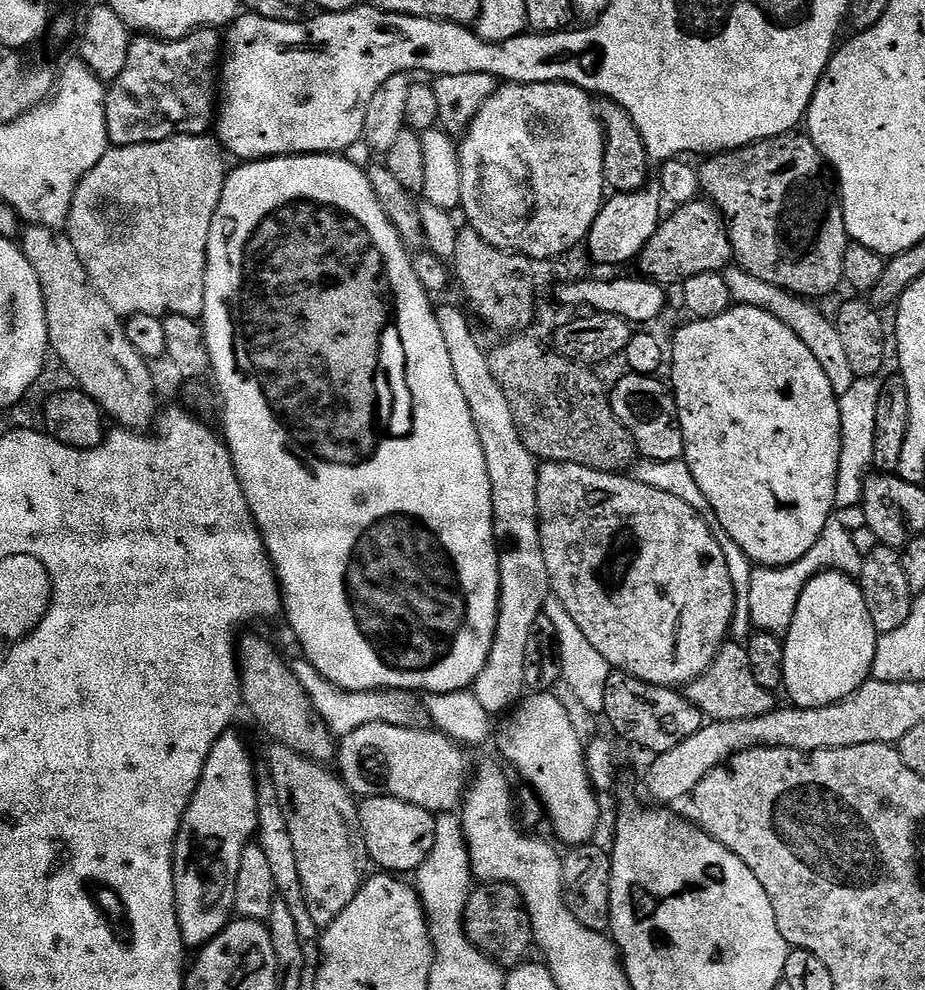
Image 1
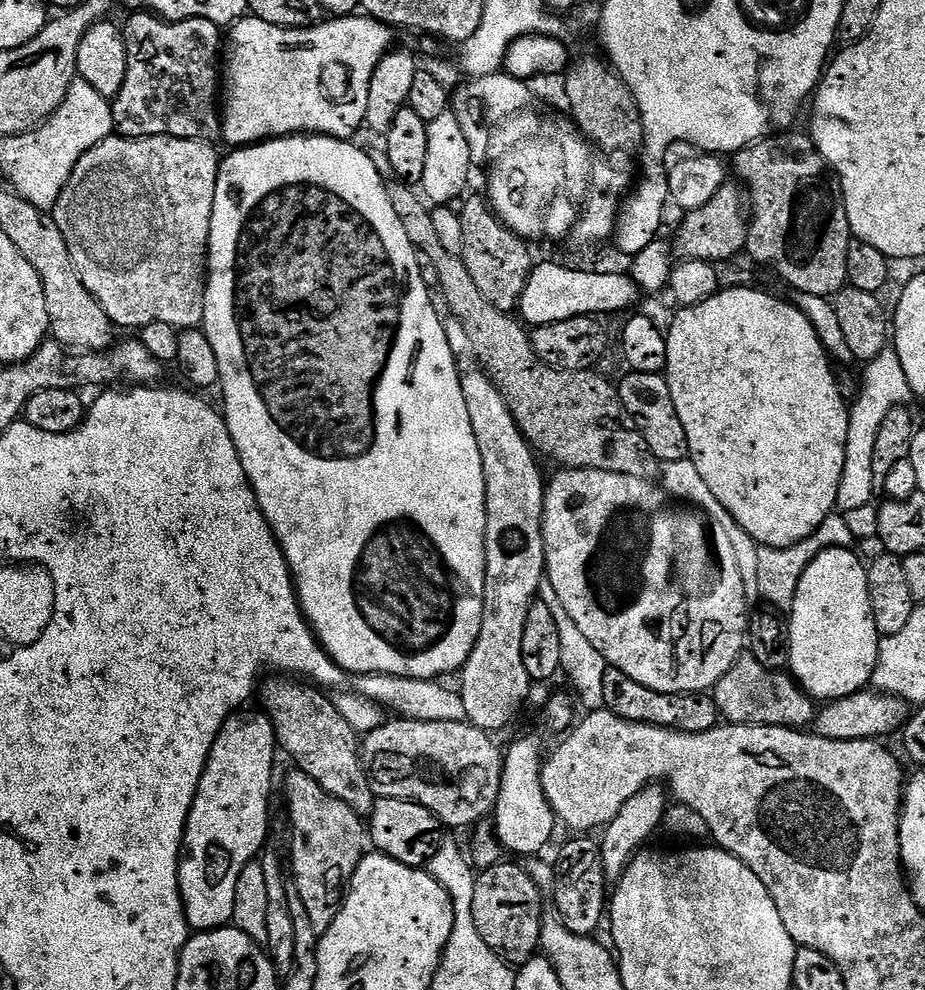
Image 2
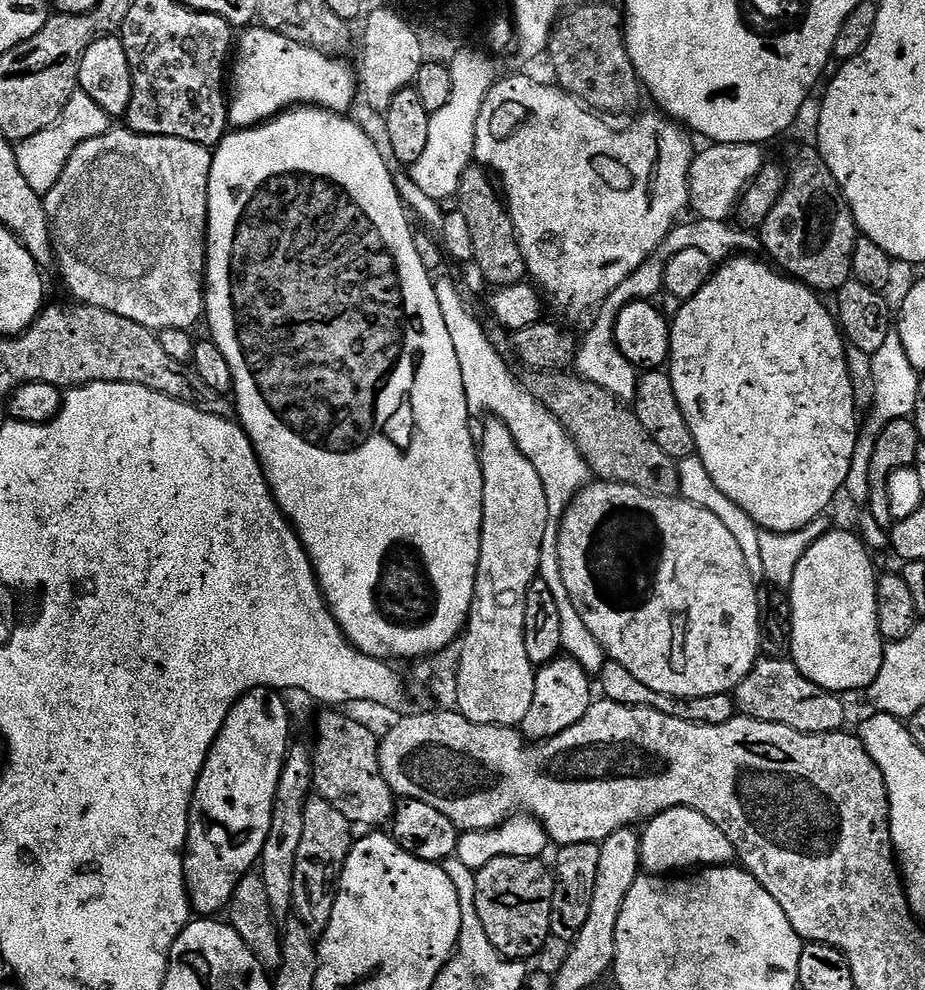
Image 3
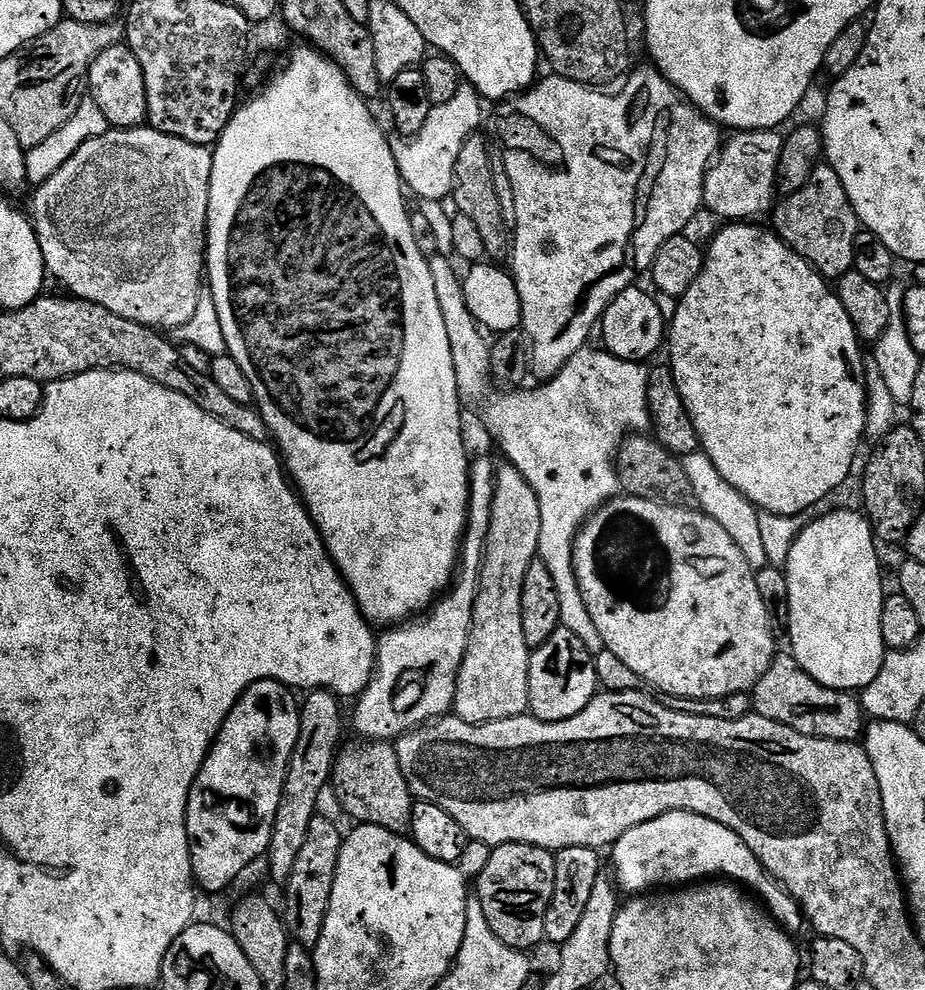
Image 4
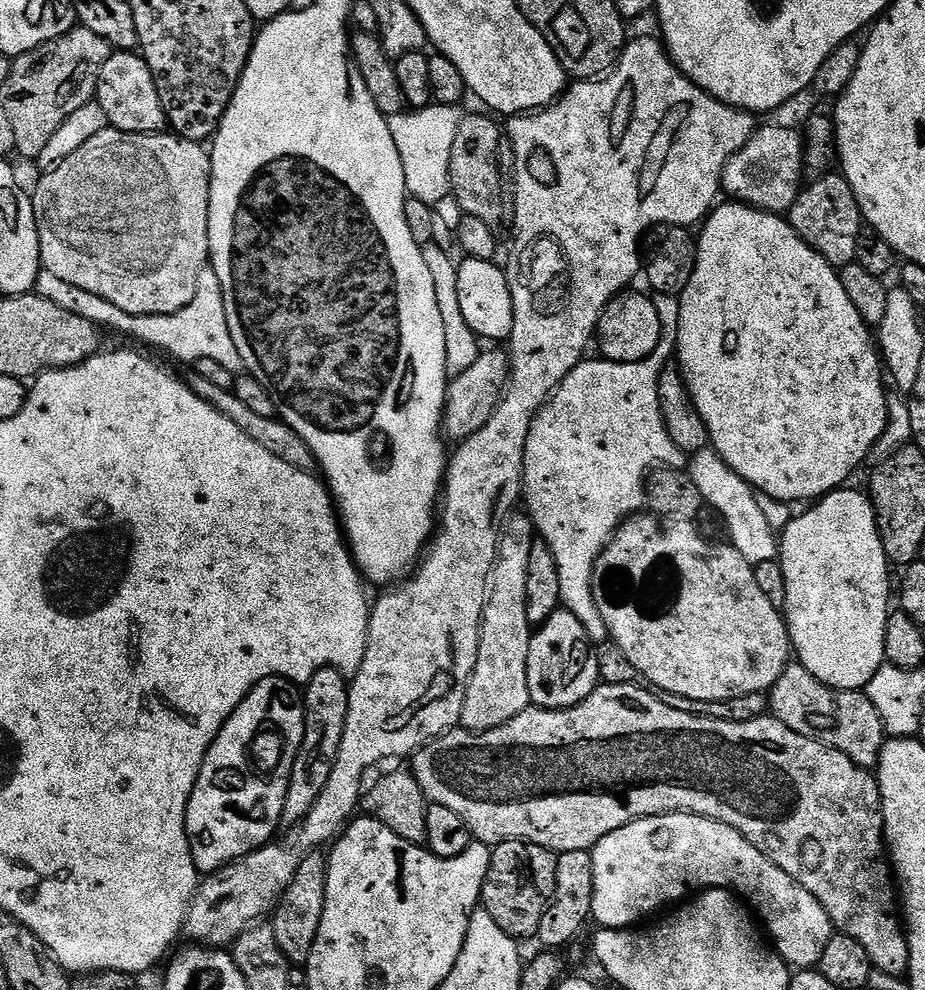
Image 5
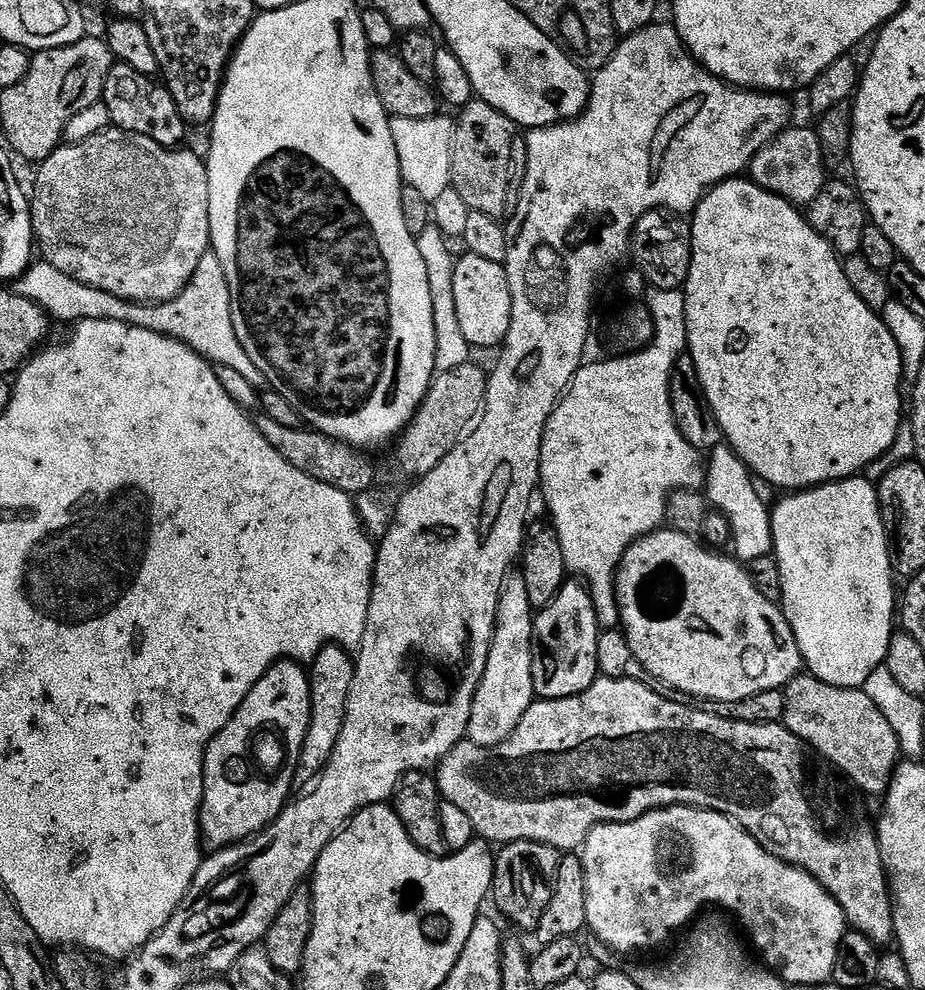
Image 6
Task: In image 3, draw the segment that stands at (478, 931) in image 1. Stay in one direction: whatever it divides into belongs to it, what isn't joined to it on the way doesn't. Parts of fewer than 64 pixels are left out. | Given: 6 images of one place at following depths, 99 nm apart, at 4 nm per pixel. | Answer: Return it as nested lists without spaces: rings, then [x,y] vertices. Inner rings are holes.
[[[505,854],[486,862],[476,872],[476,905],[478,918],[482,918],[482,927],[486,930],[486,938],[507,960],[528,962],[531,956],[536,956],[544,948],[544,943],[550,940],[550,910],[554,902],[554,886],[556,878],[551,867],[544,865],[545,861],[533,858],[527,854]]]

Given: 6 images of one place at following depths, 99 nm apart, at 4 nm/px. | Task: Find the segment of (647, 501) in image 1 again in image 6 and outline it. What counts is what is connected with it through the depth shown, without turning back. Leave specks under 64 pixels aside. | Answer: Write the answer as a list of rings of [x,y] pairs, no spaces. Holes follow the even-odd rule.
[[[664,526],[652,532],[648,536],[643,536],[636,540],[626,550],[626,554],[620,559],[620,567],[616,569],[616,601],[620,607],[619,627],[622,629],[624,637],[630,642],[632,653],[642,666],[650,674],[654,674],[656,680],[661,680],[667,688],[678,690],[682,694],[691,696],[697,701],[717,700],[718,702],[742,702],[751,696],[757,696],[763,692],[779,692],[798,675],[801,675],[804,668],[804,659],[798,650],[798,642],[792,633],[792,627],[788,624],[788,619],[784,616],[783,607],[780,604],[770,602],[770,598],[765,598],[750,578],[747,567],[741,561],[731,555],[719,556],[716,552],[711,552],[708,548],[703,548],[699,544],[696,536],[687,536],[684,532],[677,532],[675,527]]]

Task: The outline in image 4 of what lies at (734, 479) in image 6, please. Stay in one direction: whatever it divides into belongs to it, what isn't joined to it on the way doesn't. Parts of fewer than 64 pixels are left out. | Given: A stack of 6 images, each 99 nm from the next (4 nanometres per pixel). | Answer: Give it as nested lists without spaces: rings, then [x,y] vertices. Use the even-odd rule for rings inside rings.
[[[703,450],[683,457],[682,463],[686,470],[686,478],[690,478],[690,486],[694,486],[699,511],[714,518],[714,522],[718,522],[718,526],[722,526],[722,530],[726,530],[726,534],[734,538],[738,550],[742,550],[746,562],[750,562],[752,569],[769,567],[766,546],[762,543],[762,530],[758,526],[758,509],[737,488],[730,486],[730,482],[726,482],[722,474],[718,474],[718,466],[710,462],[710,458]]]

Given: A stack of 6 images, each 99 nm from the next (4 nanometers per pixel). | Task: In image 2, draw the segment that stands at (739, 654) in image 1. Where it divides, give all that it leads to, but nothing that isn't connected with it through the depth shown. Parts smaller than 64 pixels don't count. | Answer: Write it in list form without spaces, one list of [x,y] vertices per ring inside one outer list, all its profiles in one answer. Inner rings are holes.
[[[751,654],[739,656],[734,666],[716,683],[714,699],[721,717],[730,724],[769,724],[803,729],[816,719],[817,705],[787,671],[775,672]]]

